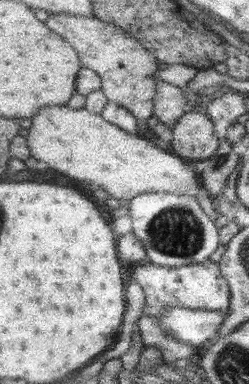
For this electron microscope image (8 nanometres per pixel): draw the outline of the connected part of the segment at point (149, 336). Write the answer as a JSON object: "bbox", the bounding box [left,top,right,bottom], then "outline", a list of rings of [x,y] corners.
{"bbox":[138,317,194,364],"outline":[[[143,317],[138,321],[138,329],[140,329],[140,333],[142,333],[142,339],[144,339],[144,343],[147,346],[156,346],[158,349],[162,350],[163,357],[165,361],[173,364],[174,361],[180,361],[180,359],[188,359],[192,357],[192,353],[194,353],[194,346],[188,345],[187,343],[182,343],[180,340],[176,338],[171,338],[168,336],[168,339],[164,337],[164,329],[160,331],[162,335],[158,335],[158,331],[156,331],[156,327],[148,327],[146,325],[146,317]]]}

